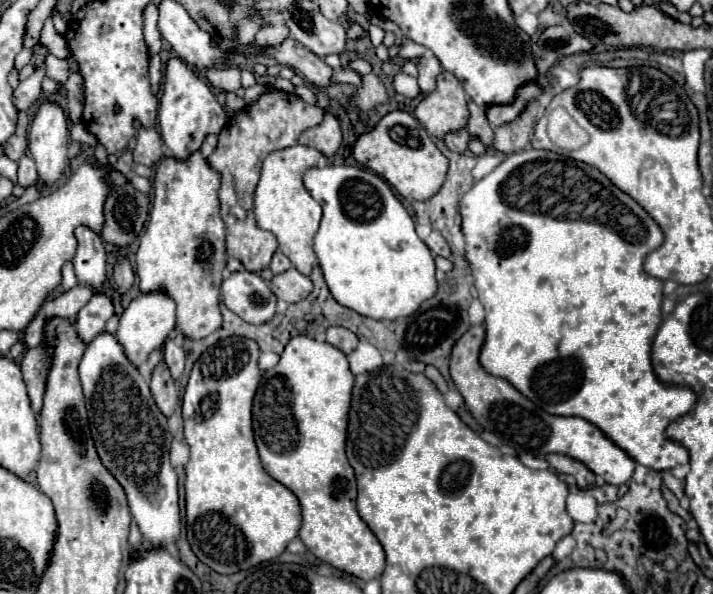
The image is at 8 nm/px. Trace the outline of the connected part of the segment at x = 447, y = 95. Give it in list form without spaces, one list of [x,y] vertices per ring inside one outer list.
[[[442,71],[438,87],[428,93],[414,109],[416,119],[426,127],[432,139],[444,139],[448,133],[456,133],[468,125],[468,97],[460,87],[460,81]]]

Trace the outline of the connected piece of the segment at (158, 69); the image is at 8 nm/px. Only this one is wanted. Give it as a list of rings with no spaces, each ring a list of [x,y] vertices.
[[[151,54],[149,56],[148,74],[151,88],[155,95],[159,92],[159,85],[163,77],[162,66],[162,61],[158,54]]]

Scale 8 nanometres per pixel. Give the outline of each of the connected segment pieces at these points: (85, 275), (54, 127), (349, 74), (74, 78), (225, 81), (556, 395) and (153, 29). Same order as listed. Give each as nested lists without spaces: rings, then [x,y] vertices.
[[[86,227],[76,229],[76,239],[78,251],[72,259],[76,279],[80,285],[90,287],[94,293],[100,293],[106,281],[106,249],[102,245],[102,239]]]
[[[42,103],[32,125],[30,125],[30,131],[28,131],[28,149],[30,149],[30,155],[36,163],[36,171],[38,171],[38,181],[44,185],[44,187],[52,187],[56,185],[66,167],[68,167],[68,155],[66,155],[66,149],[68,149],[68,119],[66,119],[66,113],[60,109],[60,105],[56,103]]]
[[[338,69],[334,73],[334,83],[350,83],[350,85],[360,85],[362,77],[354,69]]]
[[[70,69],[70,77],[64,83],[66,87],[66,113],[72,123],[82,121],[82,75],[76,69]]]
[[[228,67],[228,69],[208,69],[206,71],[206,81],[226,93],[236,93],[236,95],[244,95],[244,89],[240,85],[240,71],[236,67]]]
[[[524,149],[520,153],[512,153],[504,159],[502,165],[498,165],[492,173],[482,177],[472,185],[468,193],[464,193],[460,201],[460,213],[462,213],[462,229],[466,237],[466,259],[474,267],[474,287],[478,291],[478,299],[486,309],[486,341],[480,353],[482,367],[512,383],[524,397],[536,399],[532,401],[540,409],[552,415],[576,415],[582,417],[596,427],[604,431],[608,439],[612,439],[620,449],[624,449],[636,463],[646,465],[654,471],[668,471],[676,465],[688,463],[688,449],[684,449],[680,443],[672,441],[666,435],[666,427],[678,419],[680,415],[686,415],[694,403],[696,393],[690,387],[680,385],[666,385],[660,383],[652,369],[650,361],[650,349],[652,341],[656,337],[656,331],[662,323],[662,281],[656,277],[650,277],[644,269],[644,257],[652,253],[656,247],[662,245],[664,233],[658,227],[658,223],[624,191],[620,191],[606,175],[602,175],[596,167],[574,161],[566,155],[544,151],[544,149]]]
[[[152,3],[144,11],[144,39],[146,39],[150,53],[160,53],[162,33],[158,29],[158,9]]]

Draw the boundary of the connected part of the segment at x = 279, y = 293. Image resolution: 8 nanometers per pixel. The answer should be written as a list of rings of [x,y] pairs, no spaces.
[[[292,267],[292,269],[276,275],[270,281],[270,289],[278,299],[282,299],[286,303],[298,303],[310,295],[312,281],[306,275],[302,275],[298,269]]]

